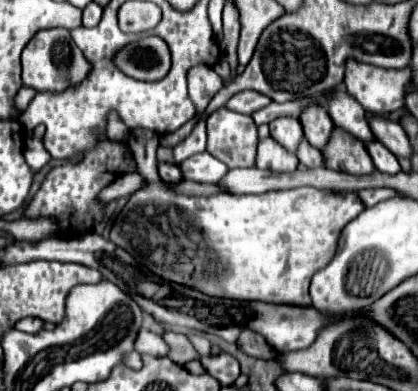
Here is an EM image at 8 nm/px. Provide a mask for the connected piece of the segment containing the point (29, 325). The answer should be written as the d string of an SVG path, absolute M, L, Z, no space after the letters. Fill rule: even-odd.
M24 318L16 326L16 330L24 330L24 332L32 332L32 334L36 334L40 328L42 328L42 320L38 320L38 318Z

